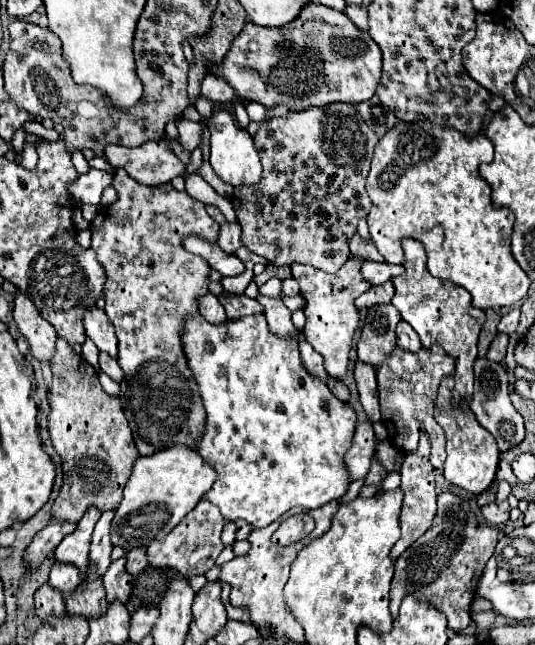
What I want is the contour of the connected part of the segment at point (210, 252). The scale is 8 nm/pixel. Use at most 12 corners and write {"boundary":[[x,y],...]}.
{"boundary":[[197,236],[183,242],[187,252],[205,258],[223,276],[239,276],[245,264]]}

